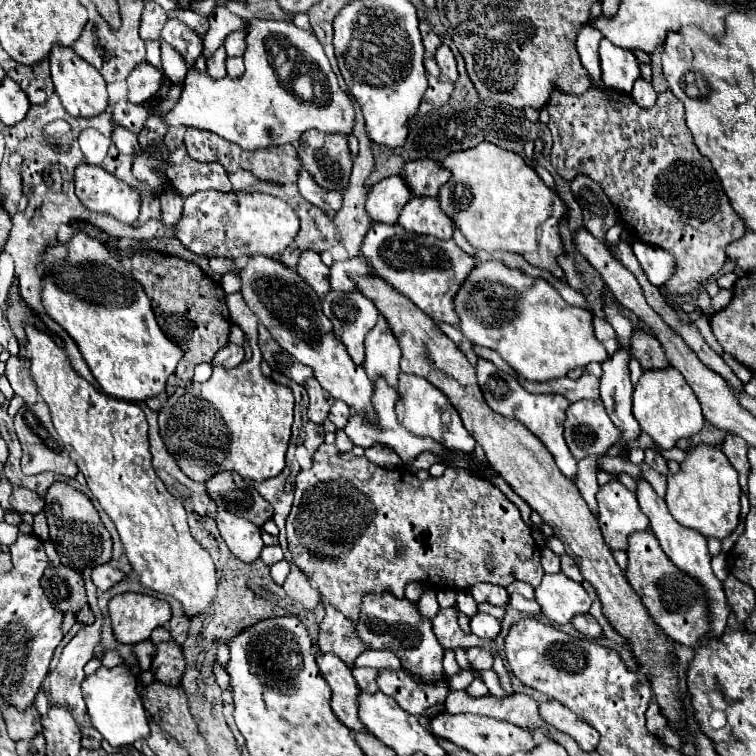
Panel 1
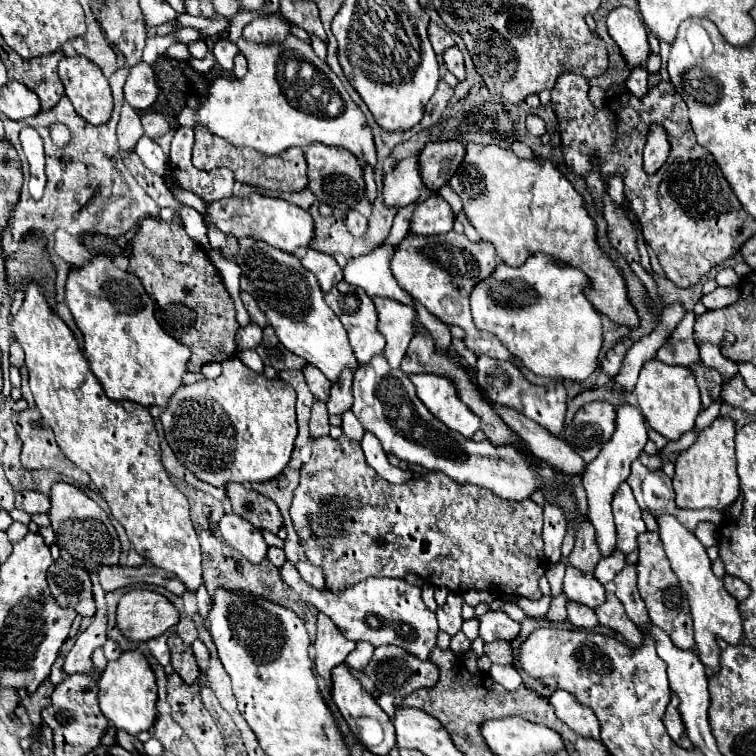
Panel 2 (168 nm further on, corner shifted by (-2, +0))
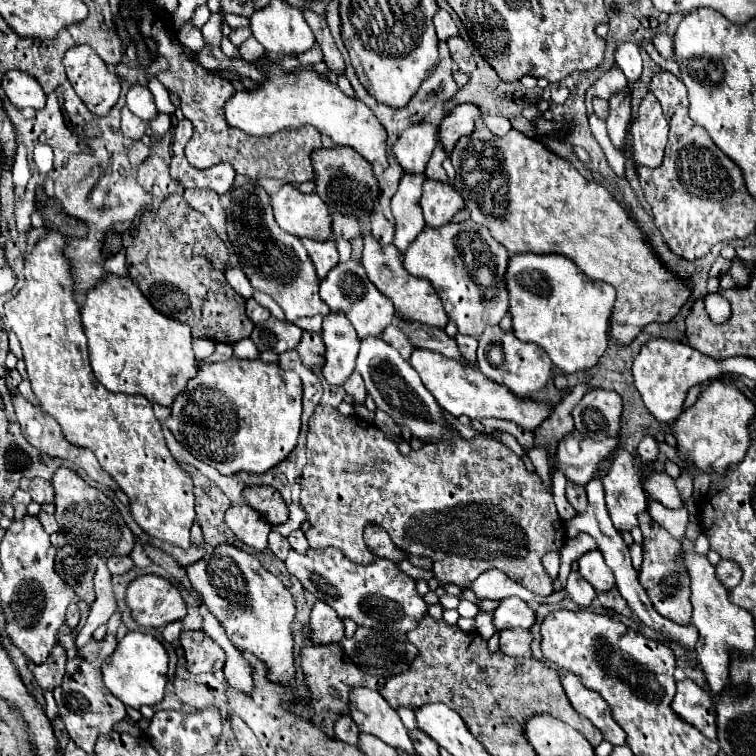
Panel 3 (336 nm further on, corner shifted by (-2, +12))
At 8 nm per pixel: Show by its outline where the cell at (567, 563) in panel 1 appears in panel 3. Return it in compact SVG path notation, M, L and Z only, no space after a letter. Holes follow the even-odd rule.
M567 484L567 500L571 502L571 506L577 512L585 512L585 508L587 508L587 492L585 492L585 486Z

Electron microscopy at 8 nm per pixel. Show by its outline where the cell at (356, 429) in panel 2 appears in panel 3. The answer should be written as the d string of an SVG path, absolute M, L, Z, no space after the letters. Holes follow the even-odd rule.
M355 370L351 376L349 376L349 380L343 384L345 386L345 392L349 392L349 394L353 394L353 398L355 398L355 406L359 406L359 404L363 404L365 402L365 382L361 380L361 374Z

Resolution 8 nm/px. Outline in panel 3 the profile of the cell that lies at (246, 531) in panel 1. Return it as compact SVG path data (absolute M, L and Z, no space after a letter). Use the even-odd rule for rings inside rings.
M249 504L231 506L225 514L225 522L231 532L247 546L253 546L255 550L267 548L267 534L271 532L271 524Z

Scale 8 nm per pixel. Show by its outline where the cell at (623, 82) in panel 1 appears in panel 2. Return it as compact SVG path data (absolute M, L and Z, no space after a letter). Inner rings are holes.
M625 6L615 8L607 18L607 30L609 30L609 36L615 40L615 44L619 40L617 46L631 70L641 66L647 60L649 56L647 32L635 10ZM629 62L641 62L641 64L629 64Z

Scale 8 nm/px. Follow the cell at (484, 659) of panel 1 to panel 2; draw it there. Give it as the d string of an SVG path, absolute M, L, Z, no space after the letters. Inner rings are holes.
M491 642L485 644L485 654L489 656L489 660L493 664L511 664L513 662L513 654L511 654L511 644L509 642Z

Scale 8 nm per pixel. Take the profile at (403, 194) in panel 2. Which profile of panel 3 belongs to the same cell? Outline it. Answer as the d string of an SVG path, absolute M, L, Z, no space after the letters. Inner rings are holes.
M431 122L411 124L395 142L393 152L405 172L419 174L425 170L433 148L439 142L439 128Z

